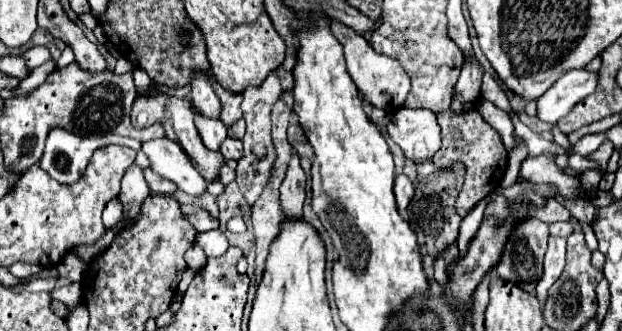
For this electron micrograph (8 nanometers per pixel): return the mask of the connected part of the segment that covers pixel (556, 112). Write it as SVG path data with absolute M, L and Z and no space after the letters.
M584 68L570 70L552 88L538 98L538 118L546 124L556 124L560 118L566 118L572 108L590 96L596 90L596 72Z

